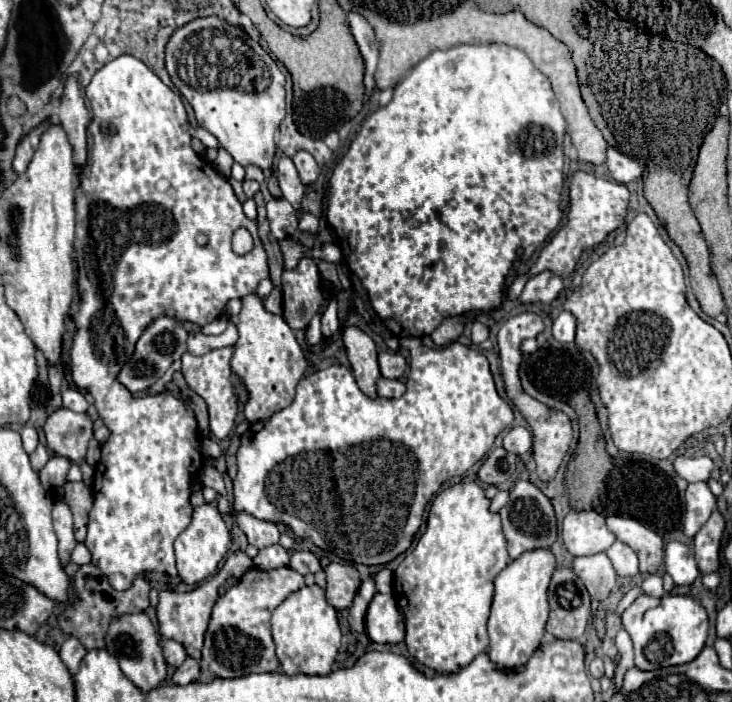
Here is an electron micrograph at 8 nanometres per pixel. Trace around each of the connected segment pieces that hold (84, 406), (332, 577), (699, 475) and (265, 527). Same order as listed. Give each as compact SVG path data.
M74 388L66 390L62 394L62 400L64 400L64 406L70 408L70 410L74 410L74 412L86 412L88 410L88 402L86 402L84 394L78 392L78 390L74 390Z
M328 564L326 572L326 602L336 608L344 610L352 606L352 600L360 588L360 574L350 564Z
M676 456L674 458L674 470L680 478L684 478L686 482L700 482L700 480L708 480L710 472L712 472L712 460L708 456L700 456L700 458L686 458L686 456Z
M240 512L236 516L236 522L240 526L240 530L246 534L248 542L256 548L266 548L266 546L272 546L278 542L280 538L280 532L276 528L276 524L272 522L266 522L266 520L258 520L250 514L244 514Z

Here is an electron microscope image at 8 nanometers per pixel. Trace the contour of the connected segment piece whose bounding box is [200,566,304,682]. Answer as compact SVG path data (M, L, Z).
M252 566L230 590L226 590L212 608L212 618L204 636L200 670L202 682L214 678L240 678L254 672L276 672L278 658L270 636L270 614L284 602L286 596L304 586L300 576L290 566L262 570Z

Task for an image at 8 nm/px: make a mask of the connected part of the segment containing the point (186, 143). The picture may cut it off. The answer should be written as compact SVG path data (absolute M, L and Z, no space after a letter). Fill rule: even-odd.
M118 56L116 60L108 62L106 66L102 66L90 80L90 84L86 86L86 98L90 100L92 106L92 122L90 122L90 146L88 146L88 162L86 162L86 170L82 170L82 178L80 178L80 186L76 188L76 242L74 242L74 250L76 250L76 262L78 262L78 292L80 292L80 310L74 317L76 322L76 333L73 339L73 346L70 351L70 360L72 361L72 380L88 390L94 400L96 400L96 410L98 416L102 418L104 426L110 430L108 440L102 444L102 458L100 464L96 466L96 474L94 474L94 482L92 482L92 492L94 492L94 506L90 510L90 522L88 522L88 536L84 540L84 544L90 548L92 552L92 564L98 566L102 570L102 574L110 580L114 590L128 590L132 586L132 582L140 576L144 576L146 572L164 572L168 576L176 576L176 562L174 562L174 540L180 532L186 530L186 526L190 524L192 518L192 506L190 506L190 486L196 478L196 474L200 474L202 462L200 462L200 454L198 454L198 422L194 418L194 412L180 400L174 398L172 394L164 392L164 394L156 394L156 396L140 396L140 400L136 400L126 386L122 386L116 376L120 374L122 366L130 360L134 346L138 342L138 338L142 336L142 332L146 330L146 326L158 318L158 316L169 316L182 320L182 322L194 322L198 326L204 326L212 320L216 320L218 316L224 314L224 308L228 304L228 300L232 298L242 298L250 292L256 292L258 284L262 278L268 278L268 256L266 250L262 248L262 242L258 238L256 232L256 222L250 222L244 212L242 212L242 204L238 202L238 198L234 196L232 186L228 184L228 180L224 180L210 162L206 162L204 158L200 158L192 146L190 146L190 132L188 132L188 118L186 118L186 110L182 104L180 94L172 92L144 62L140 62L134 56ZM166 180L168 188L160 188L160 182ZM238 228L246 228L252 238L254 238L254 248L244 254L238 256L232 250L232 234Z

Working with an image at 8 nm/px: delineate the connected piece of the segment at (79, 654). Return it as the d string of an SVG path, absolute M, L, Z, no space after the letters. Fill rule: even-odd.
M68 638L60 648L60 658L66 664L66 668L70 670L70 674L78 672L78 666L80 666L84 654L86 654L86 648L78 642L78 638Z

